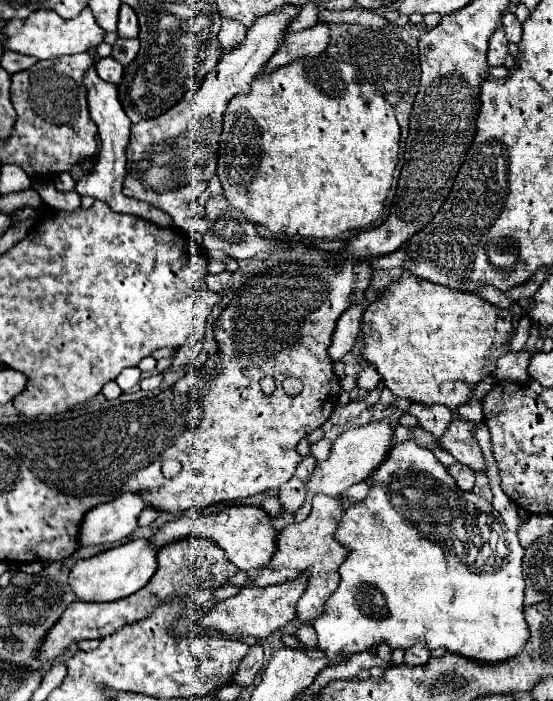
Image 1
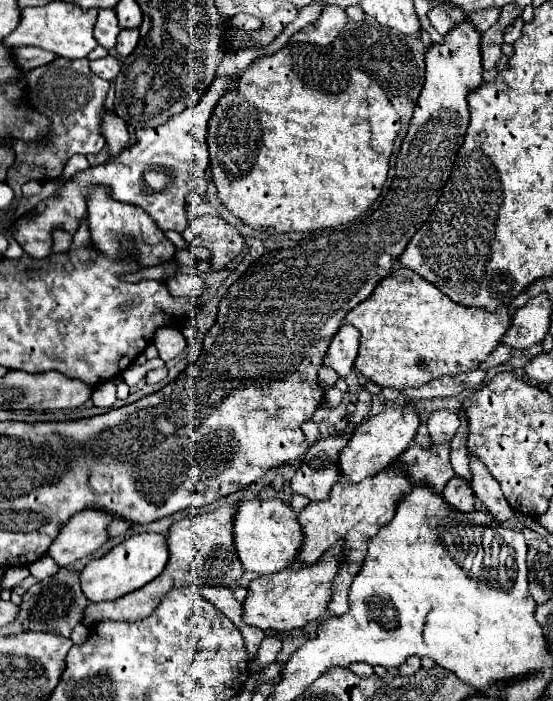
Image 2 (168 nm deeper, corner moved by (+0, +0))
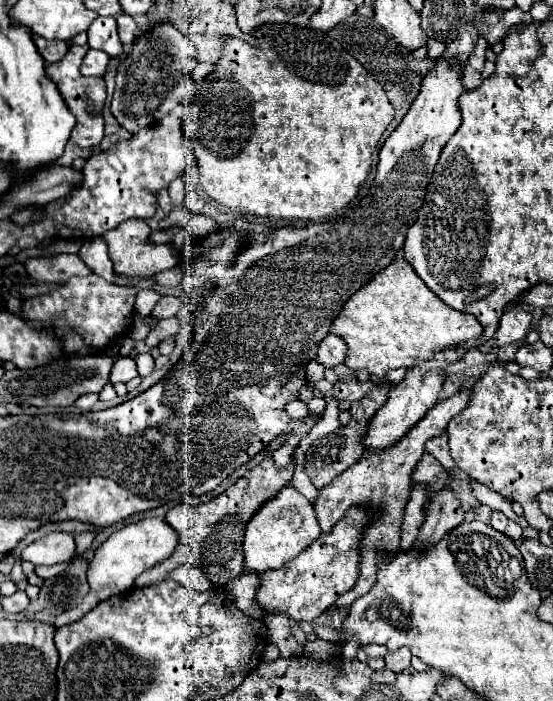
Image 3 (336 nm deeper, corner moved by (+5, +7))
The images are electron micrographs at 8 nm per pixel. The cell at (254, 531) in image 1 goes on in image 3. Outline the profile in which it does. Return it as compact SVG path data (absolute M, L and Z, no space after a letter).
M295 487L281 489L277 497L267 501L259 513L247 523L243 553L245 553L245 567L257 573L279 569L293 557L297 557L303 549L307 549L317 537L321 535L321 527L317 523L317 515L313 511L311 501L307 501Z

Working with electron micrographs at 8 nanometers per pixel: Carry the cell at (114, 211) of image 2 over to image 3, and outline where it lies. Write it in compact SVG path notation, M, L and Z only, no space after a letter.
M129 219L129 221L121 223L119 229L113 229L103 235L109 245L109 257L113 261L113 271L119 277L147 279L163 269L173 269L177 265L177 249L171 243L165 243L165 245L147 243L149 233L151 233L151 229L143 219Z

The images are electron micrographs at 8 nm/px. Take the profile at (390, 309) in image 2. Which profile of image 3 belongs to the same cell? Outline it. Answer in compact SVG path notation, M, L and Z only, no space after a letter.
M395 259L389 267L379 271L365 287L361 287L355 295L349 297L349 301L343 305L341 313L331 325L331 333L339 335L347 343L345 365L349 369L353 371L365 369L367 373L373 373L383 379L393 369L415 367L423 361L429 361L429 357L433 357L435 351L479 337L481 325L473 315L465 315L461 311L455 311L443 305L443 301L439 301L439 297L435 297L435 293L421 283L417 273L405 259Z

